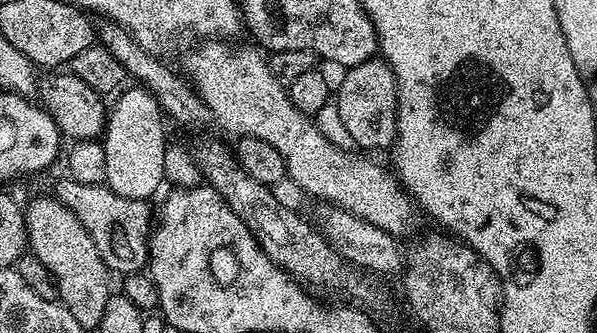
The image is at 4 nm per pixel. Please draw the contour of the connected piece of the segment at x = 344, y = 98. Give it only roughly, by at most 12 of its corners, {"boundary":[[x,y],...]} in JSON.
{"boundary":[[384,59],[344,69],[335,103],[358,149],[392,149],[397,83]]}

